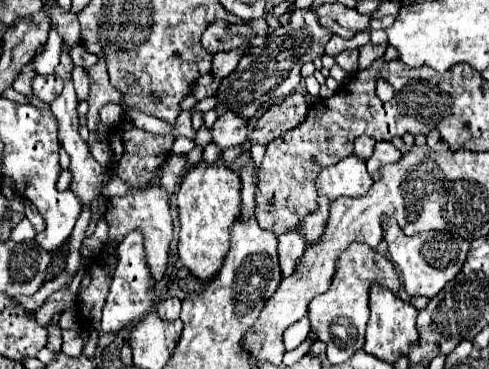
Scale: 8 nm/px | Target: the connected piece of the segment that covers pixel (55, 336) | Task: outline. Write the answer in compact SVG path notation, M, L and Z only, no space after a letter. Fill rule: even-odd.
M51 318L51 322L47 324L47 330L49 330L49 337L46 347L53 352L60 351L62 344L61 328L59 328L59 324L57 324L55 318Z

